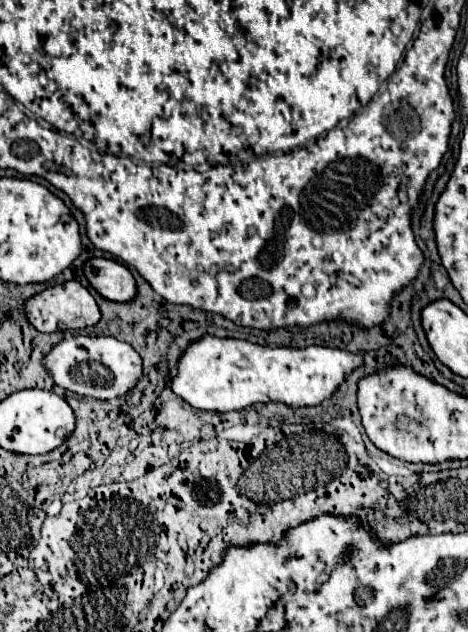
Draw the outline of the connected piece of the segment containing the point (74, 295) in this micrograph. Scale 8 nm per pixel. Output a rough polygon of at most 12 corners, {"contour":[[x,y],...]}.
{"contour":[[76,280],[26,302],[40,332],[94,326],[100,308]]}

